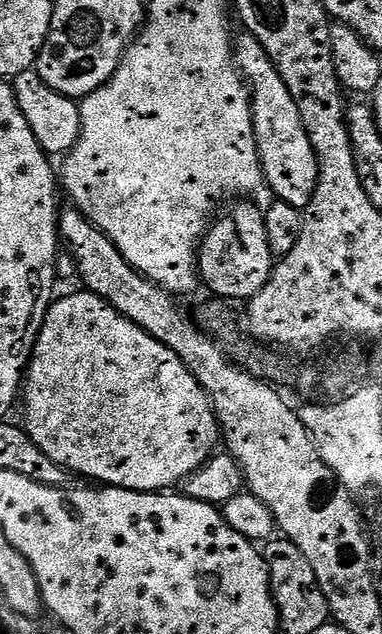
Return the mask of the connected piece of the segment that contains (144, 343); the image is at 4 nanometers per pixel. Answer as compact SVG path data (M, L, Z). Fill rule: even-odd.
M84 288L78 290L78 294L58 297L44 311L23 379L23 429L55 464L74 475L82 474L94 478L94 483L124 490L172 491L218 449L217 413L205 390L172 348L127 320L104 298Z

